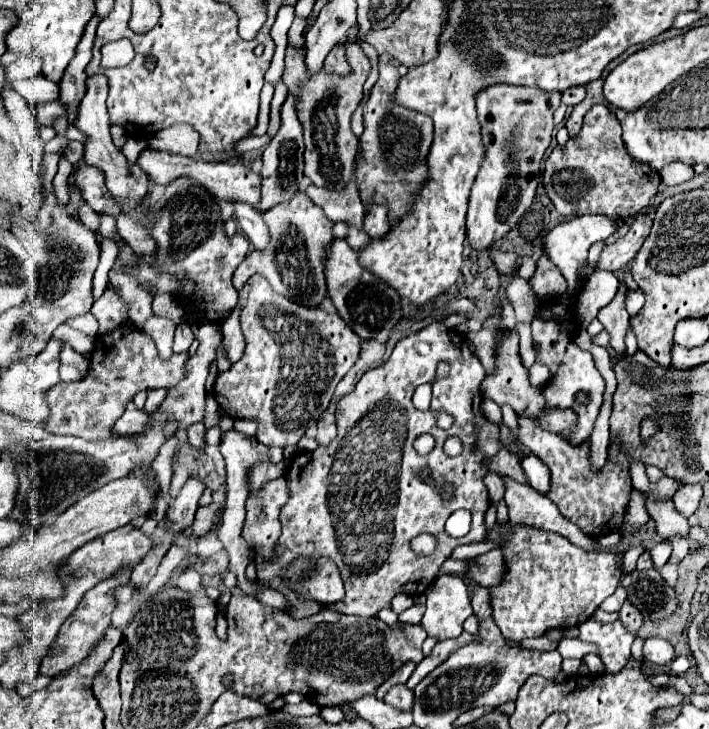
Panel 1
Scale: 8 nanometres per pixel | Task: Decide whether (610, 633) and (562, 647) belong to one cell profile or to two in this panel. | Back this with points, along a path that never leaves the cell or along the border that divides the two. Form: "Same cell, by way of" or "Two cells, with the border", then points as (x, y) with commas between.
Two cells, with the border (578, 638), (580, 641), (595, 645), (596, 649), (598, 650), (598, 655)

